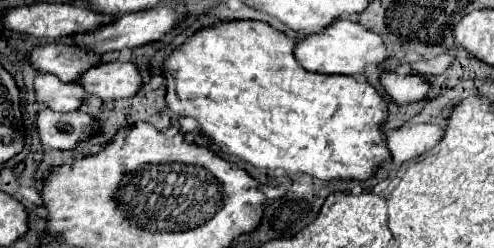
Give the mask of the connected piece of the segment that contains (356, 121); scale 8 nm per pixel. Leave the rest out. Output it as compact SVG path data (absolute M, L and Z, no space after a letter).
M235 20L235 22L221 22L221 24L215 24L211 28L199 30L197 34L187 38L187 42L183 46L179 46L167 58L165 76L167 76L167 106L181 116L195 118L201 126L201 132L207 138L211 138L225 154L233 154L255 168L269 168L269 170L281 168L287 174L303 172L303 174L309 174L309 176L319 178L319 180L359 180L359 182L365 182L365 180L375 176L379 166L383 166L385 162L391 162L391 152L389 152L387 140L383 136L383 124L389 116L389 108L387 108L387 102L383 100L383 96L371 84L361 82L353 76L321 76L315 72L307 72L295 60L295 40L289 38L287 34L271 28L265 22Z

